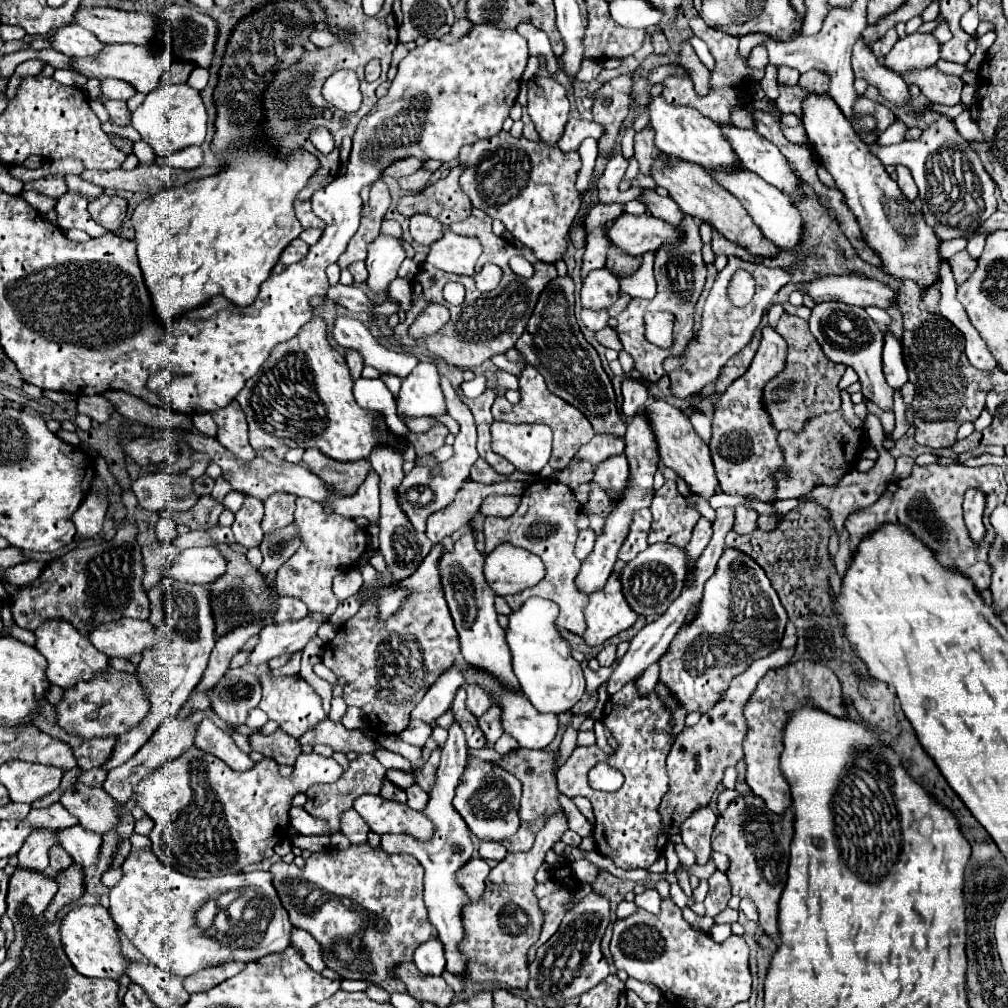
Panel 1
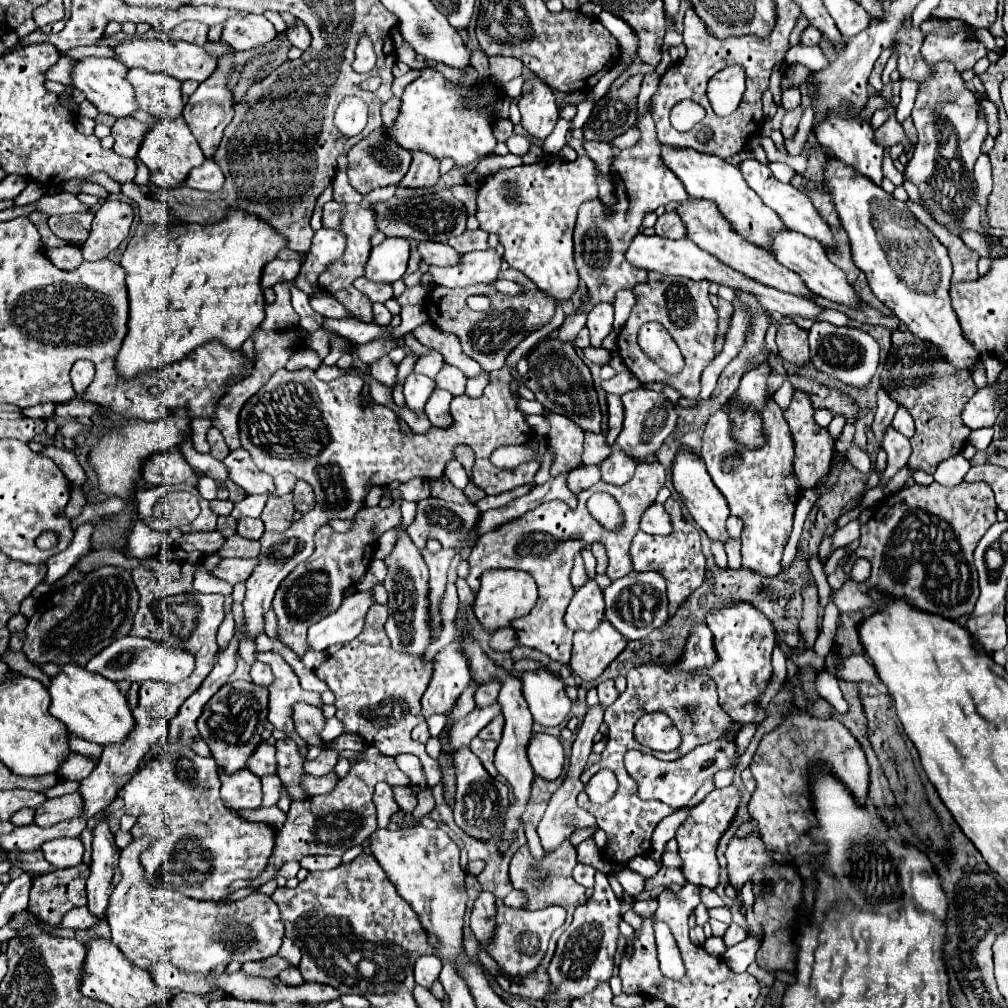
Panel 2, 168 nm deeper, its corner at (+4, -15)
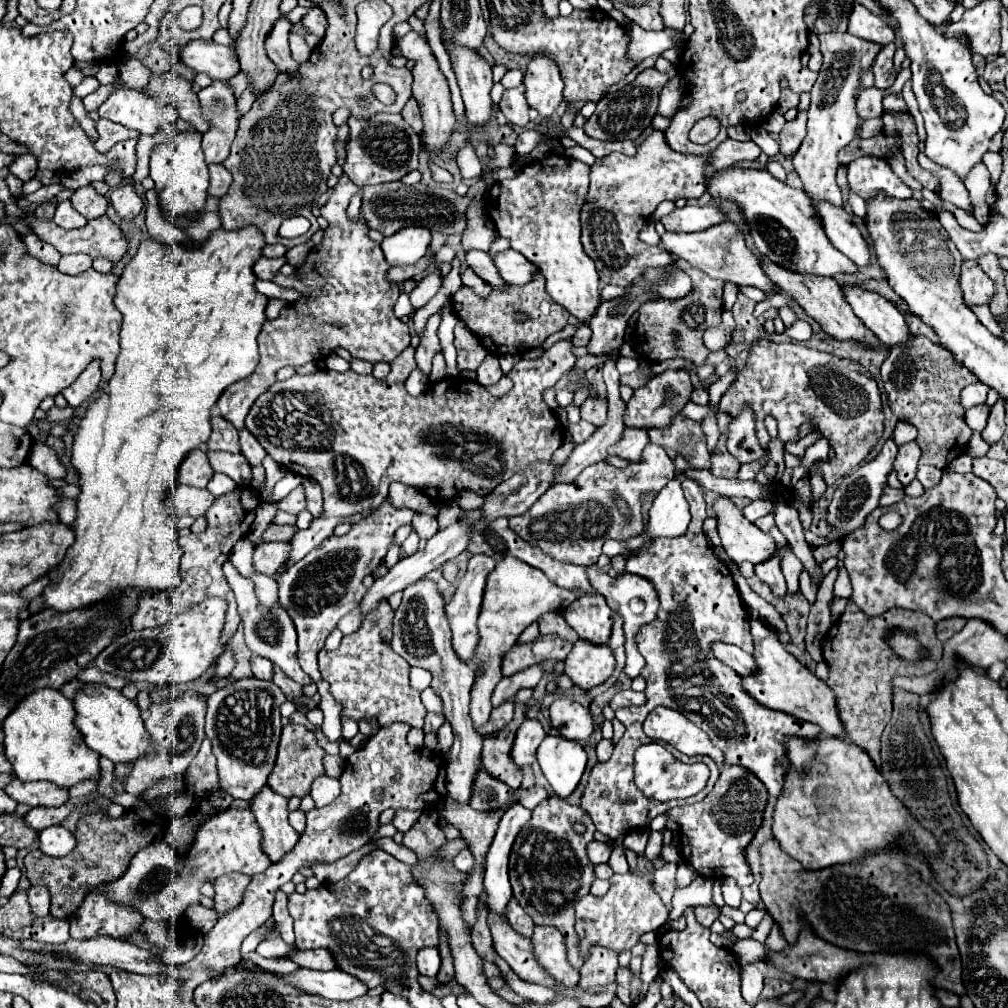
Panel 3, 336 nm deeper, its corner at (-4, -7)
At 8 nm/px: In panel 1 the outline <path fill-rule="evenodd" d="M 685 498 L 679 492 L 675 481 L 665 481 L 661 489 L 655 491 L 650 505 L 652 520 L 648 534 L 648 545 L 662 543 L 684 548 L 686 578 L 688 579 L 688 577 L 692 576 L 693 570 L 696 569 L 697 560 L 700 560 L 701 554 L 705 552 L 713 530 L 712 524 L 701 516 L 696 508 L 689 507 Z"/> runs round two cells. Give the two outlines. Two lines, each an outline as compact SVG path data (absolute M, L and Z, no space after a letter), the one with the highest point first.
M665 481L661 489L655 491L650 505L652 520L648 534L648 545L662 543L684 548L689 543L693 528L701 519L701 514L696 508L689 507L685 498L679 492L675 481Z
M701 516L693 528L689 543L684 547L687 579L692 576L693 570L696 569L697 560L700 560L701 554L705 552L712 533L712 524Z

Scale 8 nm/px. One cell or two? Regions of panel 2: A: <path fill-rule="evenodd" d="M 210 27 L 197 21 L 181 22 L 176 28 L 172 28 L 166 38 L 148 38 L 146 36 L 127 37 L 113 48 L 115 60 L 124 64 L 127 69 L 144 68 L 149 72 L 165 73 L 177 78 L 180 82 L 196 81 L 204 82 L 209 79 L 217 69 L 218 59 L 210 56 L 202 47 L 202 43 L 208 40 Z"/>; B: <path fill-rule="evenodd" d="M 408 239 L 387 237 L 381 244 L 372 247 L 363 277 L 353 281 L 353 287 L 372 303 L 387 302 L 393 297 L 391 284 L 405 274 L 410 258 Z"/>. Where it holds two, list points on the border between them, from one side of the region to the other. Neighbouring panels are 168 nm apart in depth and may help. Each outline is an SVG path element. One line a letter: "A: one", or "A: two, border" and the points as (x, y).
A: two, border (166, 38), (183, 41), (200, 44)
B: two, border (363, 277), (372, 281), (390, 284)

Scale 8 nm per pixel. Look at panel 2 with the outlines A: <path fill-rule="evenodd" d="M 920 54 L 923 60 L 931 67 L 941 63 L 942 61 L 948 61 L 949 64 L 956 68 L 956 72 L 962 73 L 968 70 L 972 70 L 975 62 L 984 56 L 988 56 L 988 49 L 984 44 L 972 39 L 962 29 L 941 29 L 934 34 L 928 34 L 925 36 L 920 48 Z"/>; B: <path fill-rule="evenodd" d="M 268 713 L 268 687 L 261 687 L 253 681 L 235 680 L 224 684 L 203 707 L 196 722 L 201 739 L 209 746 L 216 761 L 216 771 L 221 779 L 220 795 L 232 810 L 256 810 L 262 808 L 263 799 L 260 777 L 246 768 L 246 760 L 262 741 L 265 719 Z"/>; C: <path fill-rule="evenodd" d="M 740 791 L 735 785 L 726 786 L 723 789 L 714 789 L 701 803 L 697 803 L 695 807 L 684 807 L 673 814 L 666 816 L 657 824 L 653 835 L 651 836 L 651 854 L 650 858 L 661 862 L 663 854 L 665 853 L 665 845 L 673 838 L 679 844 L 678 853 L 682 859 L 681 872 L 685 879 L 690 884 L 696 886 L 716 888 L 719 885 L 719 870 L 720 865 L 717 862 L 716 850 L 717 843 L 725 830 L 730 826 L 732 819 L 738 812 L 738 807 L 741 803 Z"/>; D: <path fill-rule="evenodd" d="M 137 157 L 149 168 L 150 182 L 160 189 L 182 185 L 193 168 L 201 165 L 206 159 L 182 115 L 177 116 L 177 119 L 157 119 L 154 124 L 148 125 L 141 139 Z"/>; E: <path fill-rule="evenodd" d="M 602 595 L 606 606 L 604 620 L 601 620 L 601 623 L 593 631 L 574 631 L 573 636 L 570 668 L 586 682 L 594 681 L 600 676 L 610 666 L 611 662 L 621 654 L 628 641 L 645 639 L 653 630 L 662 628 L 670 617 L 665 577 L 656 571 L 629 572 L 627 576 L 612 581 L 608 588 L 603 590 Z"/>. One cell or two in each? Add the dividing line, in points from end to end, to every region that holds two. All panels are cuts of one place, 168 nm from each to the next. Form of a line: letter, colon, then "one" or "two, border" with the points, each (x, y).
A: one
B: two, border (217, 766), (230, 773), (245, 767)
C: two, border (692, 808), (678, 826), (675, 837)
D: one
E: two, border (604, 619), (616, 629), (627, 641)

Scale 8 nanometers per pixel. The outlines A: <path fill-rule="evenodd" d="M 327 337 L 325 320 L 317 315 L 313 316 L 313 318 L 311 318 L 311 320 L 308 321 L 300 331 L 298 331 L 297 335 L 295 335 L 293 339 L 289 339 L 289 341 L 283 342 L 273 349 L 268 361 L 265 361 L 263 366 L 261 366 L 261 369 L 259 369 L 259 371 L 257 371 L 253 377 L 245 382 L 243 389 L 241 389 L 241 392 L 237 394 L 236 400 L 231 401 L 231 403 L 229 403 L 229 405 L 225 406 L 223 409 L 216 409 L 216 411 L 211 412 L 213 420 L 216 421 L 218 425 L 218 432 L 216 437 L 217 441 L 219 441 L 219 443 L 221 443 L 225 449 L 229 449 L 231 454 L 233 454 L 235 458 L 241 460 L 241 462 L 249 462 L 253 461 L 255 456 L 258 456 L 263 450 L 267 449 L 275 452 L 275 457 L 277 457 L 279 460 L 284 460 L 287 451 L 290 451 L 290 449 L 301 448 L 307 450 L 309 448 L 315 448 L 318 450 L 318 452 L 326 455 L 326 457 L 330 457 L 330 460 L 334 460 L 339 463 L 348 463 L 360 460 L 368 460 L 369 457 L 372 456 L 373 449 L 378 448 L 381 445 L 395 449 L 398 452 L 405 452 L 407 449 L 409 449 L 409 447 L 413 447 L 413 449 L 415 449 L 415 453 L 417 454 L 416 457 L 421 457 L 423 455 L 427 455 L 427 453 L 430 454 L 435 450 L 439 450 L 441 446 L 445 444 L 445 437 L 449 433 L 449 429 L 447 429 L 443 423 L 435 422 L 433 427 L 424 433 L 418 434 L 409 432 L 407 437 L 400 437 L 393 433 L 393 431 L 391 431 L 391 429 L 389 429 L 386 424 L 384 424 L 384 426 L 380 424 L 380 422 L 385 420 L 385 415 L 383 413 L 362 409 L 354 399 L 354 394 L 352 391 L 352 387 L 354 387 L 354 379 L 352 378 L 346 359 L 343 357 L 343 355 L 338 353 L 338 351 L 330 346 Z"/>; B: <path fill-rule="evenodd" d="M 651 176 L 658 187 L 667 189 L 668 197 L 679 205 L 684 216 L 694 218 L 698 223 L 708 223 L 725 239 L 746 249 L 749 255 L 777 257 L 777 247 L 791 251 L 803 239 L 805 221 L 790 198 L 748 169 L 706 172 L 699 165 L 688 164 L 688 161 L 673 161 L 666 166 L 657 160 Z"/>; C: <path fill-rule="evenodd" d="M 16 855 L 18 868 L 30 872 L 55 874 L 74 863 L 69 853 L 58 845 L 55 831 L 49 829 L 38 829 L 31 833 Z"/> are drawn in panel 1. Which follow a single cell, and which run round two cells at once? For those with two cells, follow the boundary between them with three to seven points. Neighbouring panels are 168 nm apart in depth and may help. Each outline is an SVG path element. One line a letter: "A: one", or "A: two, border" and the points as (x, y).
A: two, border (236, 399), (244, 413), (249, 444), (258, 454)
B: two, border (710, 172), (736, 198), (761, 232), (776, 247)
C: two, border (57, 844), (48, 851), (48, 863), (45, 872)

